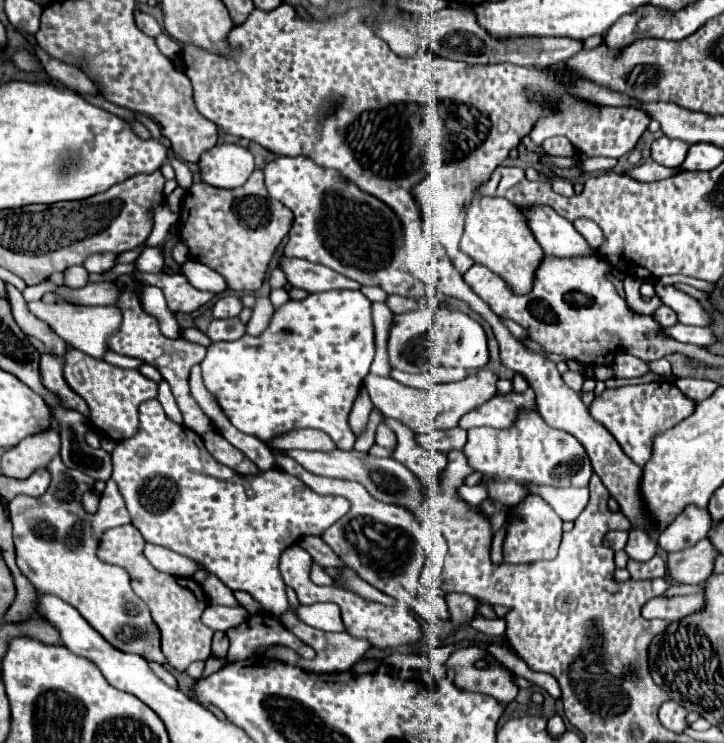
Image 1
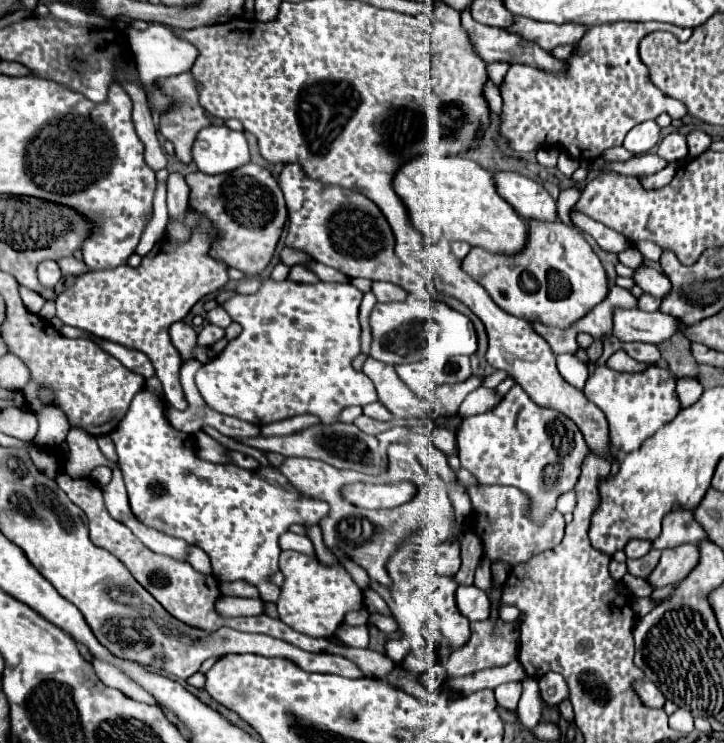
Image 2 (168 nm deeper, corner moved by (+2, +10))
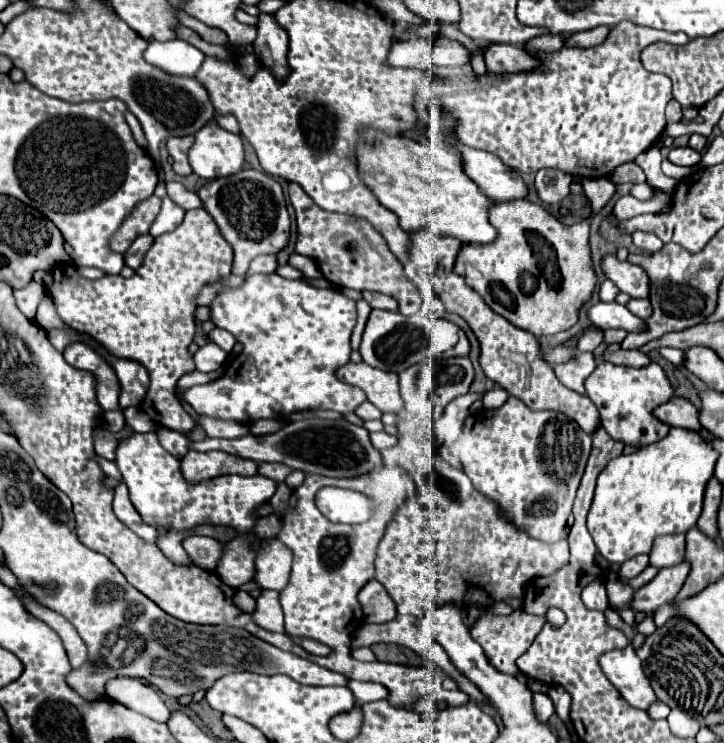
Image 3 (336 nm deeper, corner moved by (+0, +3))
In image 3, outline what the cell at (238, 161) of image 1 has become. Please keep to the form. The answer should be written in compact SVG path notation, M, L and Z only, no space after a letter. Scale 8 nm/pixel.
M207 124L195 134L189 162L197 176L213 180L243 170L245 152L239 134L227 132L217 124Z

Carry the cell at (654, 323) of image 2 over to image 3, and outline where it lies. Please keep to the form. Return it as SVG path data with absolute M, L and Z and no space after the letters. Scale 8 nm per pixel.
M599 302L589 308L591 324L599 326L601 330L609 328L623 328L627 332L643 332L647 330L645 320L637 318L633 312L627 310L627 306L621 306L617 302Z

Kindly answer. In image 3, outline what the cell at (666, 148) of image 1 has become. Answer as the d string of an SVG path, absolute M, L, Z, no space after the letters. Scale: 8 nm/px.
M681 146L681 148L673 148L667 158L669 158L669 162L673 162L677 166L695 166L695 164L699 164L701 154L689 146Z

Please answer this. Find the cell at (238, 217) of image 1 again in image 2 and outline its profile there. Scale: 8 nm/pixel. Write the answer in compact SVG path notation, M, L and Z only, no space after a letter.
M247 163L221 175L205 175L197 171L185 179L191 189L189 207L195 213L205 215L221 233L221 239L215 241L211 253L229 267L247 273L247 277L259 275L269 265L287 221L287 207L277 179L265 167L255 163Z

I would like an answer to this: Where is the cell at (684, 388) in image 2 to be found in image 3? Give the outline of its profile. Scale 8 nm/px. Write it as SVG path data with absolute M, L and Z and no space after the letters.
M681 396L671 398L667 404L661 404L655 408L655 416L669 426L679 426L679 428L689 428L689 430L699 430L699 410Z

